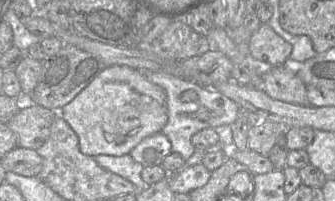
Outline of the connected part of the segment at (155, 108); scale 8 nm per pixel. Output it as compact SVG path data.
M112 65L97 75L59 115L79 140L80 151L88 156L130 154L144 138L162 131L168 121L167 97L163 88L126 65Z

